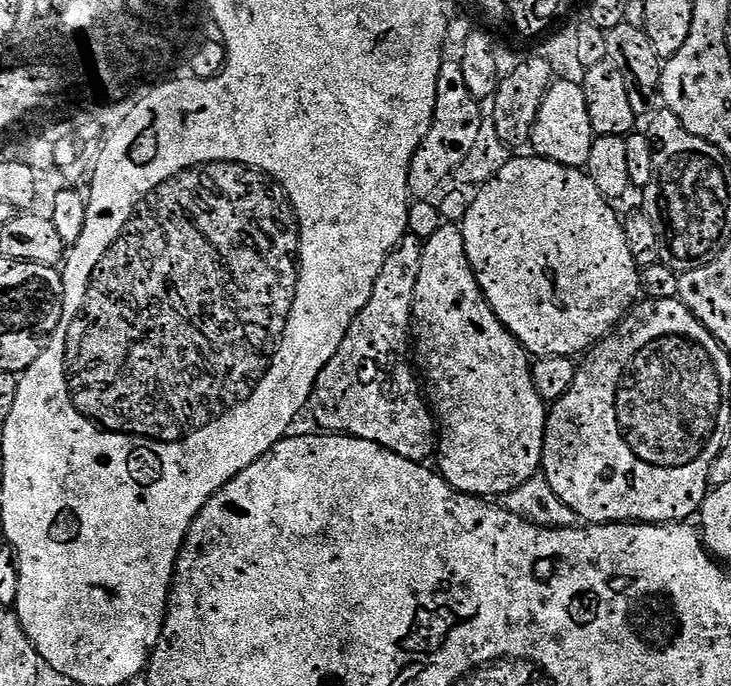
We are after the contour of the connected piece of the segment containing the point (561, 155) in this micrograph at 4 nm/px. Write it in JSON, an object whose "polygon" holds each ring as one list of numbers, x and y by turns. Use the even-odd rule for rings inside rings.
{"polygon":[[557,79,548,88,548,94,539,110,536,124,532,128,530,141,535,155,553,160,567,168,583,169,590,158,592,144,597,138,590,122,590,110,586,106,583,87,573,82]]}

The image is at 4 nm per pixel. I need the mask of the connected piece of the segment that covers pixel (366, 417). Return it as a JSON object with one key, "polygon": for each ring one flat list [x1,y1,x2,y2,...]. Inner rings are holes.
{"polygon":[[411,238,401,240,396,249,390,253,388,261,384,264,384,273,380,275,372,291,370,302,356,315,356,321,350,326,342,346,317,378,316,388,312,392,310,401,310,413,312,412,317,426,320,427,317,429,328,434,353,436,359,440,374,442,402,458,417,462,427,461,427,456,431,452,433,455,438,444,438,428,434,423,433,413,426,403,417,369,414,364,412,369,412,364,408,361,410,329,414,324,412,303,414,290,418,286,423,253,421,241,411,240]]}

